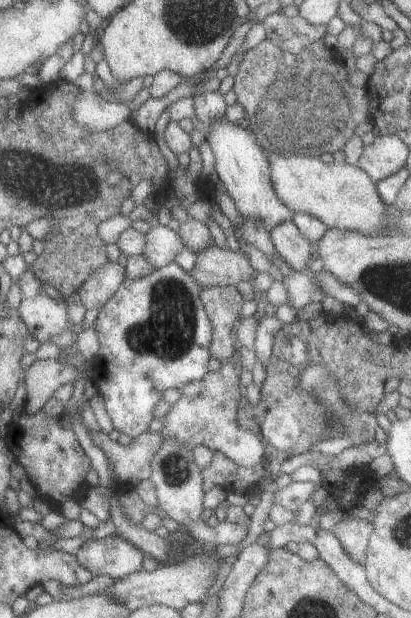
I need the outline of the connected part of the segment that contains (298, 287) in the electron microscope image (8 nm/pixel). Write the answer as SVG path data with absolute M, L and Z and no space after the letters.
M310 270L300 273L293 271L292 275L283 277L281 282L287 293L287 304L293 309L301 308L310 302L320 302L325 296Z

